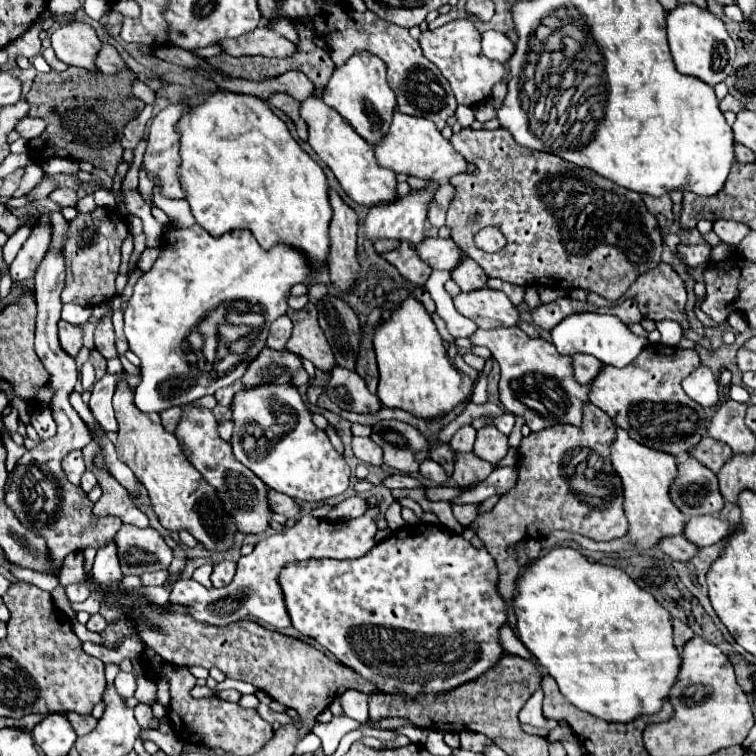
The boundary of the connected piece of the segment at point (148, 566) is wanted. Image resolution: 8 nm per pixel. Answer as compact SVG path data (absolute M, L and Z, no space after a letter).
M123 524L115 540L119 546L121 572L125 576L167 570L173 560L171 548L153 528L137 528Z

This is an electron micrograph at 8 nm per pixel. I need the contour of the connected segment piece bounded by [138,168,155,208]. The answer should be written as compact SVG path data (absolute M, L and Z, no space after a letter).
M140 168L138 190L143 199L147 202L147 204L149 204L151 208L155 207L151 200L151 194L153 192L154 186L155 183L152 177L150 177L150 175L148 175L143 168Z

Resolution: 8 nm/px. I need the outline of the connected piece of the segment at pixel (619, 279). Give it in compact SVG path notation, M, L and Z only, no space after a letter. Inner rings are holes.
M463 128L461 132L453 134L451 144L457 152L463 154L467 162L475 166L475 172L461 174L449 180L449 184L455 188L455 196L449 204L447 226L453 228L451 238L461 244L461 248L485 270L489 278L499 278L503 282L519 286L541 284L547 288L563 290L581 288L585 292L595 292L607 300L619 300L641 274L661 264L661 230L655 216L647 212L641 194L621 188L611 180L597 176L589 168L567 164L555 154L521 148L503 128ZM475 212L479 214L479 218L471 222L471 216L475 216ZM485 226L495 226L503 232L503 236L507 238L507 246L503 250L487 254L475 246L473 236Z

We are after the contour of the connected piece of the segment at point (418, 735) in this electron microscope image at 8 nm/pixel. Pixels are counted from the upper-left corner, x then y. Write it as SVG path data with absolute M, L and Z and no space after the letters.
M399 727L396 729L396 732L405 734L414 744L423 745L427 740L429 731L417 727Z

